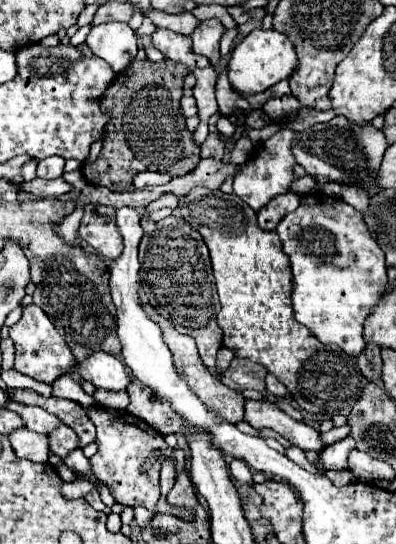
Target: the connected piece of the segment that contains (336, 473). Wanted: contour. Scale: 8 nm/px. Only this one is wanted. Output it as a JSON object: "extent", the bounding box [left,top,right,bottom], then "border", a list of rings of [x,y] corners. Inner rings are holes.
{"extent":[325,470,353,486],"border":[[[329,470],[329,472],[325,472],[325,476],[327,476],[335,486],[345,486],[345,484],[351,484],[351,482],[353,482],[351,472],[347,472],[347,470]]]}

